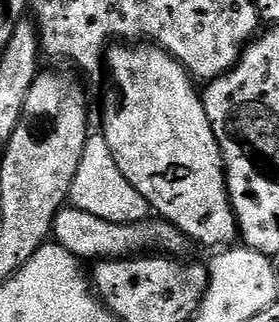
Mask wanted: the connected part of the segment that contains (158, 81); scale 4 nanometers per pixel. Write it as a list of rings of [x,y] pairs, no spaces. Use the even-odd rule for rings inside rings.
[[[115,44],[105,54],[105,78],[111,81],[111,87],[103,98],[103,127],[101,133],[109,148],[112,149],[113,159],[118,168],[124,173],[129,184],[141,192],[141,195],[150,203],[150,209],[165,222],[172,222],[175,227],[184,234],[192,243],[200,242],[203,246],[219,246],[215,248],[227,248],[236,241],[239,233],[239,225],[235,219],[235,213],[231,207],[231,197],[227,191],[227,171],[223,168],[223,157],[217,136],[213,136],[213,128],[209,124],[209,116],[203,107],[200,91],[195,91],[196,83],[182,64],[167,54],[161,47],[154,44]]]

